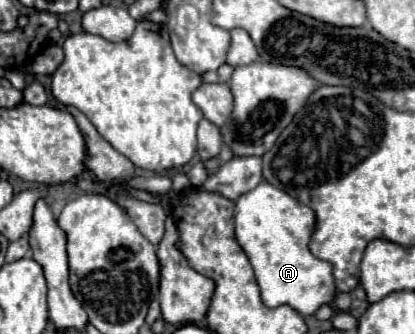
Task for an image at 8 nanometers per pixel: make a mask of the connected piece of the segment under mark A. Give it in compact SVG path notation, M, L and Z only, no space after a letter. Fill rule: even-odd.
M262 181L252 191L244 193L236 201L234 209L236 241L244 249L252 263L260 299L268 307L290 305L300 315L314 315L320 305L332 305L334 301L334 277L332 265L314 257L308 249L314 233L314 211L290 197L286 191Z

